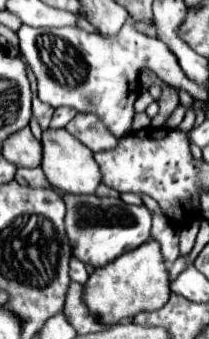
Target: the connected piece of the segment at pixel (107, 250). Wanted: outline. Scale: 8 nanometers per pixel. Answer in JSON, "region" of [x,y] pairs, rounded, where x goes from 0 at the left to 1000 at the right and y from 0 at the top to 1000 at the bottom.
{"region":[[[297,575],[316,599],[316,693],[335,705],[344,752],[411,782],[498,788],[603,740],[632,740],[718,705],[727,628],[679,605],[603,605],[574,581],[469,581],[469,575]]]}

